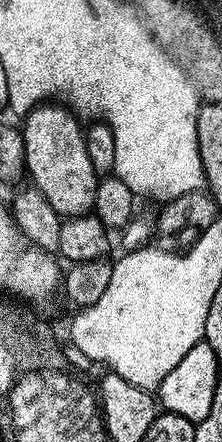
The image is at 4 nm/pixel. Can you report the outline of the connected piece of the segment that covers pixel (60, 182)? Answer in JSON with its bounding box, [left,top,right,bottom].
[23,101,98,219]

